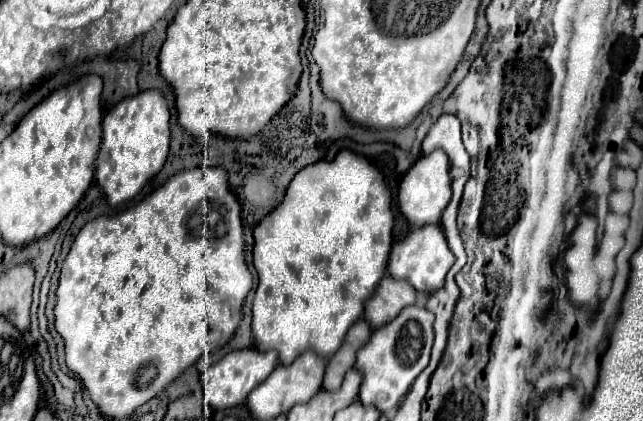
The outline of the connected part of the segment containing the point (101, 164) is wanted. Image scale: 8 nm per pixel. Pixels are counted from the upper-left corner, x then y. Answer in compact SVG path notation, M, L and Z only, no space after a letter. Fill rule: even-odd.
M144 90L118 102L102 120L102 146L96 158L96 182L108 202L118 206L132 200L160 172L170 144L170 110L160 90Z

